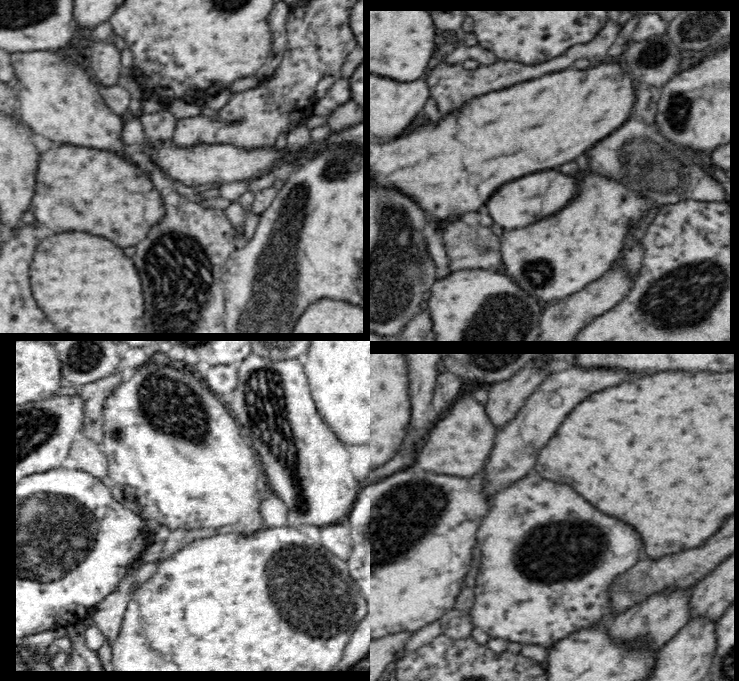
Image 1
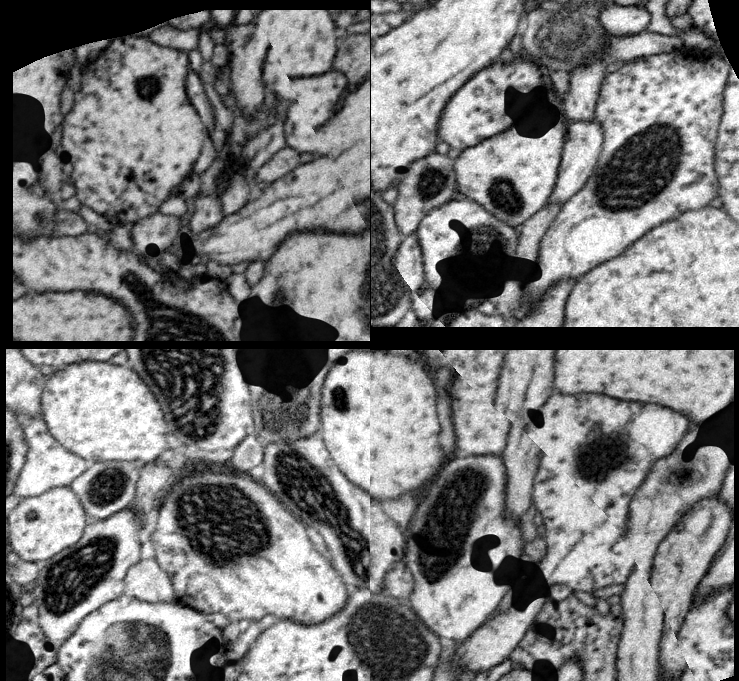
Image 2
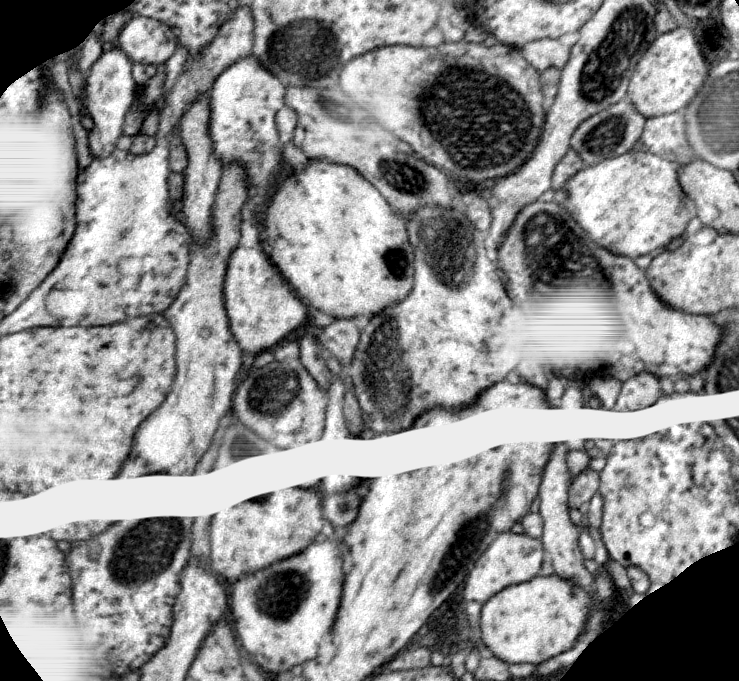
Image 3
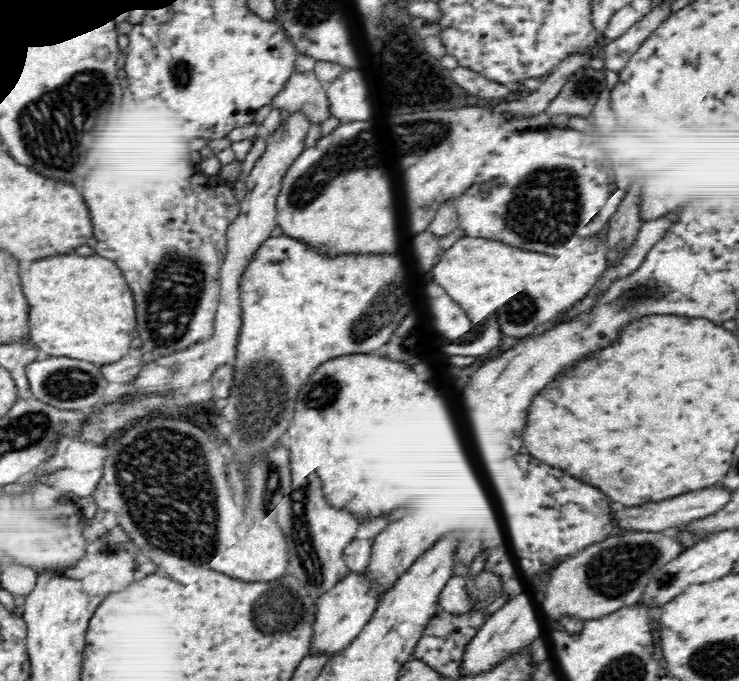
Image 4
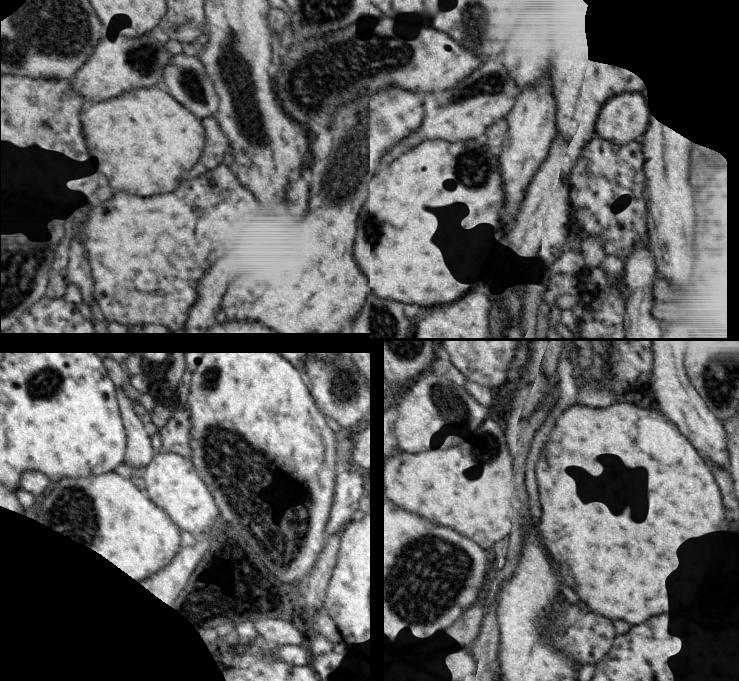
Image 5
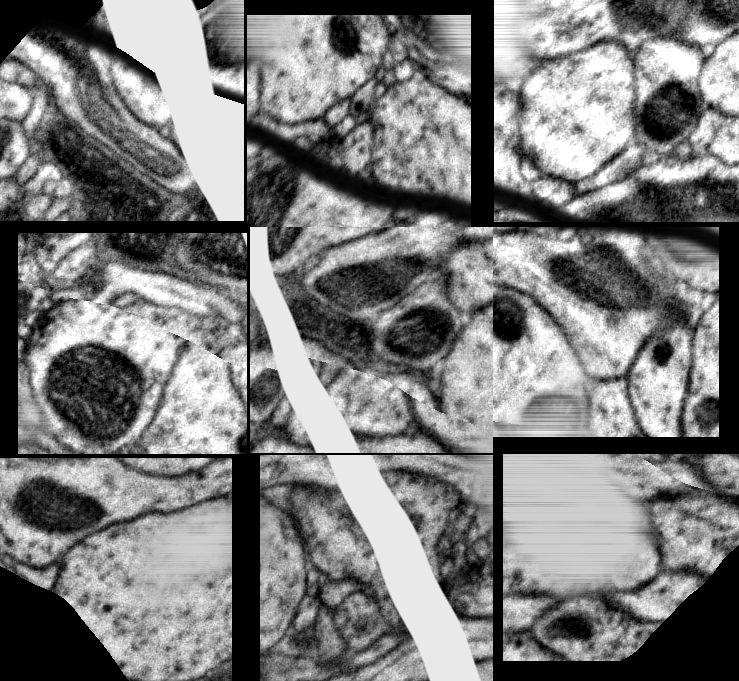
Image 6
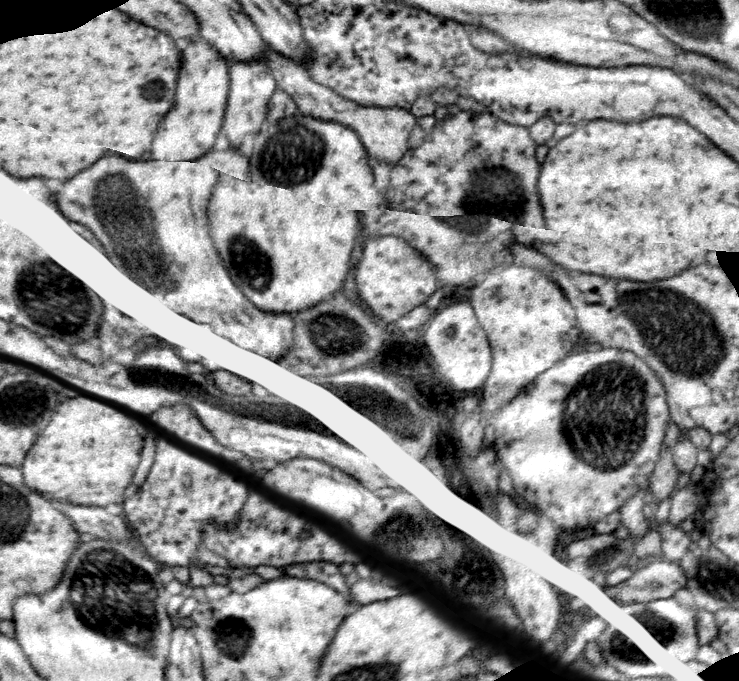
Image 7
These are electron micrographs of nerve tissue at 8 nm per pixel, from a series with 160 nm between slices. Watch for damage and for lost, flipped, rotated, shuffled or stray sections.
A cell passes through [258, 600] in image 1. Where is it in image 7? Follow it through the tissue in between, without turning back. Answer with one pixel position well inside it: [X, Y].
[78, 94]

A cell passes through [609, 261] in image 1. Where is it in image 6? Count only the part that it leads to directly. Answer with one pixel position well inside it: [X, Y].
[199, 431]

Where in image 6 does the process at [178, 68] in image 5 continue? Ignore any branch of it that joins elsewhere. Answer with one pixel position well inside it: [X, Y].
[622, 166]

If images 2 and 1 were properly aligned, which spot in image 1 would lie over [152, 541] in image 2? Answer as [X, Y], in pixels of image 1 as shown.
[107, 425]

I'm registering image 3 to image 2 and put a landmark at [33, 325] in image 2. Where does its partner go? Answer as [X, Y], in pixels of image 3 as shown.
[723, 278]

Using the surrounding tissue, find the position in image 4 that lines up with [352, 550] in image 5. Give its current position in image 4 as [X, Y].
[470, 193]

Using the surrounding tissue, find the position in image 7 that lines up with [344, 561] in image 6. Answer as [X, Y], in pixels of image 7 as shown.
[501, 147]

